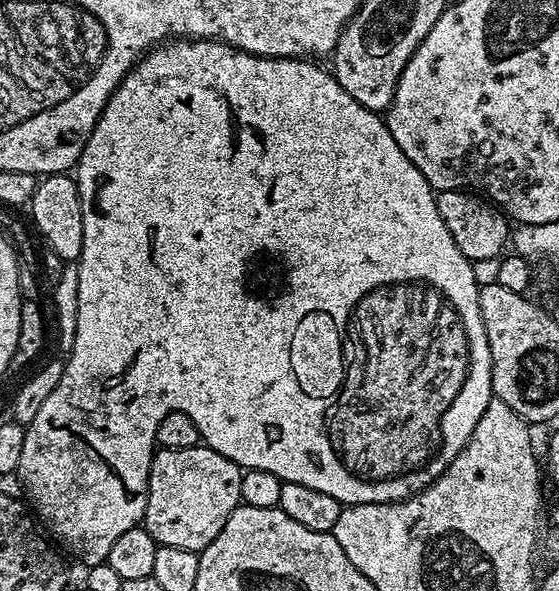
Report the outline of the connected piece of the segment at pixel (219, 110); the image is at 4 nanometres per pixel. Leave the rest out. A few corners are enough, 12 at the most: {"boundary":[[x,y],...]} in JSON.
{"boundary":[[148,51],[17,480],[84,565],[165,414],[344,506],[493,398],[472,261],[307,58]]}

